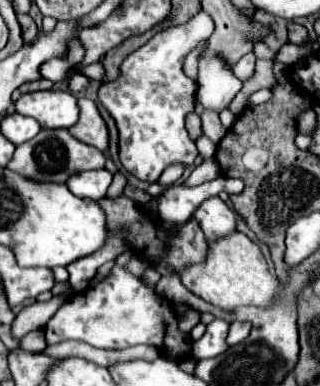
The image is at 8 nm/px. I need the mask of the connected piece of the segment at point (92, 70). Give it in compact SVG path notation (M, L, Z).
M93 63L93 65L77 65L77 71L83 73L83 75L87 75L89 79L97 79L97 81L105 75L105 69L103 69L101 63Z

